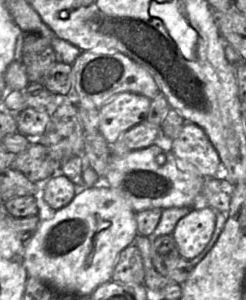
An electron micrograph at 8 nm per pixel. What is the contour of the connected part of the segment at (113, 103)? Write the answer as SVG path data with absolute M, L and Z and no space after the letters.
M121 92L99 109L99 131L109 144L146 120L151 99L134 92Z

